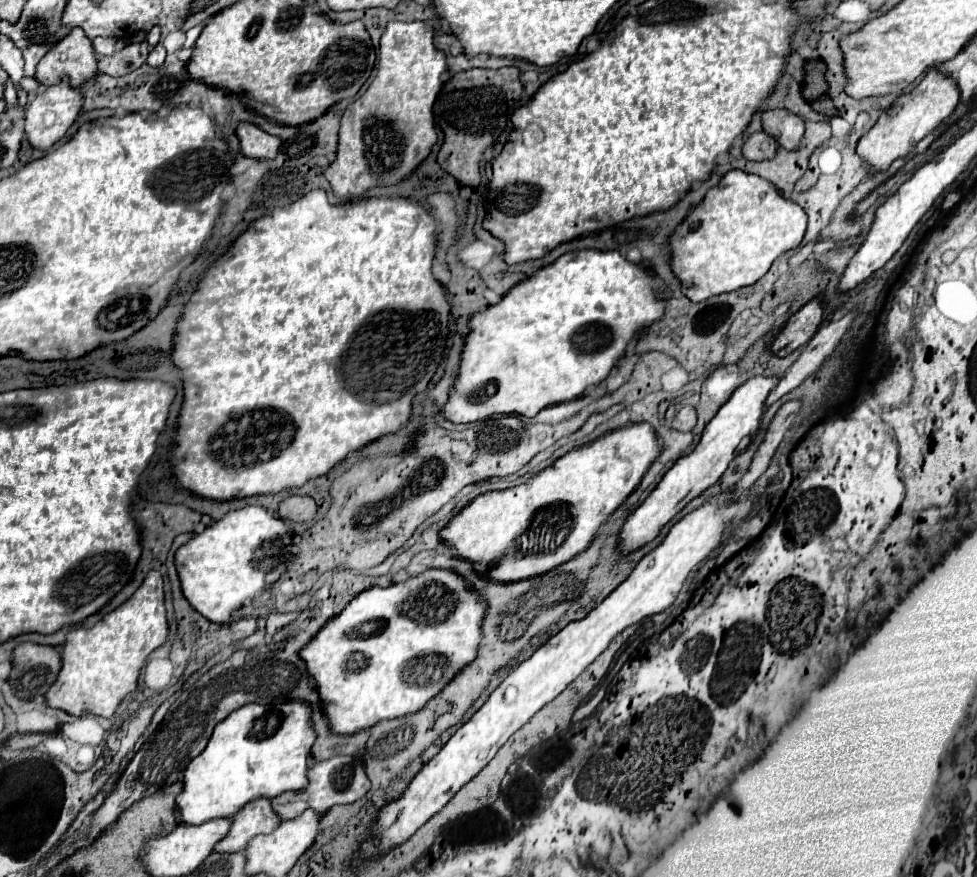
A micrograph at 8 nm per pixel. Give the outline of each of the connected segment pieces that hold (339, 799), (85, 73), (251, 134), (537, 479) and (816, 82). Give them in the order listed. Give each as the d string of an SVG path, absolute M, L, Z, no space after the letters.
M332 756L328 760L316 762L308 770L308 786L300 792L286 792L272 800L272 810L280 816L280 820L290 820L302 814L306 808L312 808L316 814L324 814L334 804L352 804L360 800L370 790L370 780L364 772L360 760L352 756Z
M72 28L36 66L36 80L44 86L58 84L62 76L70 76L72 87L79 88L82 82L96 74L96 56L90 38L82 28Z
M240 124L238 138L240 138L242 154L248 158L256 158L256 160L276 158L278 148L280 148L280 140L276 136L266 134L254 124Z
M648 422L612 430L594 440L592 444L570 450L552 466L544 468L520 486L498 492L486 492L474 498L440 530L440 538L444 544L456 550L458 558L468 560L476 574L488 580L508 584L546 574L558 568L560 564L576 558L588 548L600 524L632 494L632 490L640 484L642 476L646 474L658 452L660 440Z
M820 58L806 60L804 66L804 82L802 82L802 96L806 100L816 100L818 96L826 94L826 80L824 80L824 62Z

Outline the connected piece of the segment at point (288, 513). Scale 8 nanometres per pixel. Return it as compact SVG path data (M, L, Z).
M288 496L278 504L278 518L308 522L316 516L316 502L310 496Z

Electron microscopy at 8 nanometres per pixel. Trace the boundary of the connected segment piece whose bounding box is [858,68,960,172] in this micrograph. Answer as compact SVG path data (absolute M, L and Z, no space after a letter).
M930 68L922 82L908 94L900 94L886 112L880 114L876 124L858 140L858 154L872 164L876 172L886 170L896 158L910 154L918 140L930 134L940 122L952 116L954 108L960 102L960 88L952 76L942 74L936 68Z

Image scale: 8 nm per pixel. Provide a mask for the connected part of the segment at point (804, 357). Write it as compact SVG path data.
M856 310L850 312L850 314L846 314L840 320L828 322L828 324L824 324L824 326L820 326L816 330L816 334L812 336L812 340L804 346L804 350L798 356L798 360L786 370L786 374L780 378L780 382L772 388L770 396L766 398L766 408L770 404L774 404L776 400L780 400L784 394L788 394L794 388L798 388L808 376L812 376L824 364L824 360L838 346L842 334L850 328L854 316L856 316Z

